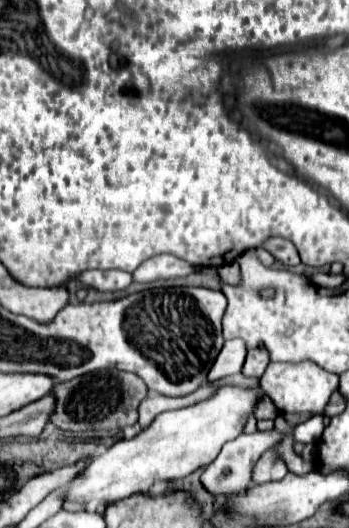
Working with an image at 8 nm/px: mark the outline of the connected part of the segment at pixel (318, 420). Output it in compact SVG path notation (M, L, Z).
M313 415L309 421L295 427L293 439L301 443L317 443L317 439L321 439L321 433L323 433L323 417Z

